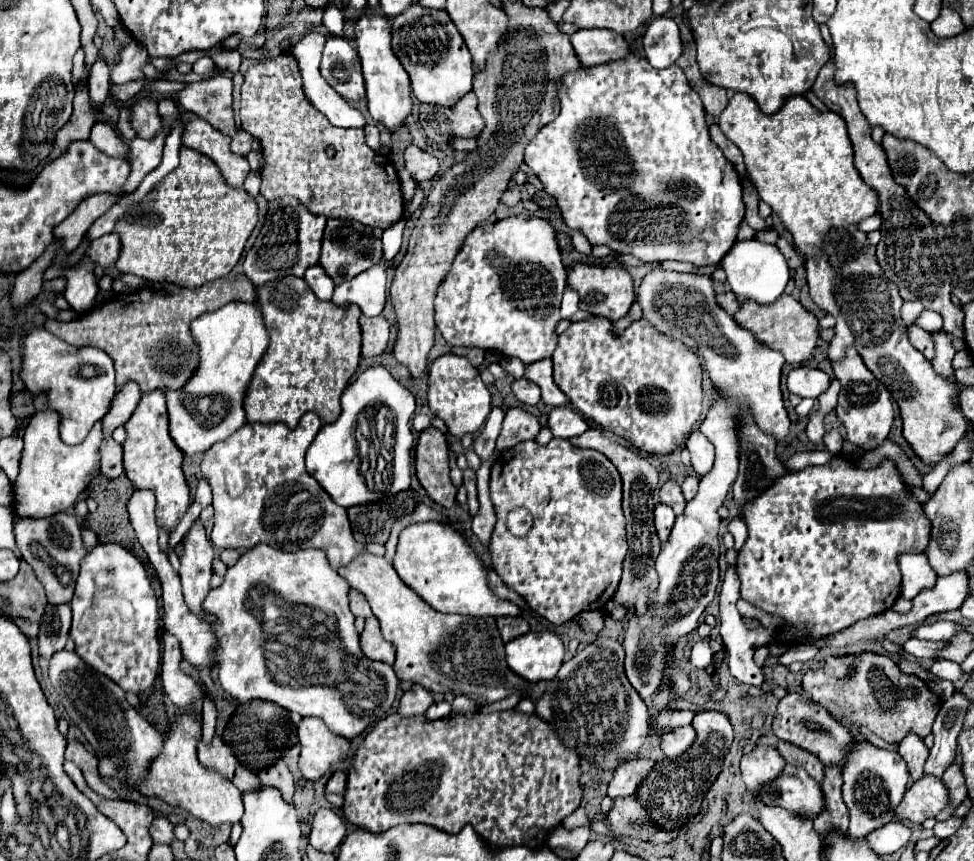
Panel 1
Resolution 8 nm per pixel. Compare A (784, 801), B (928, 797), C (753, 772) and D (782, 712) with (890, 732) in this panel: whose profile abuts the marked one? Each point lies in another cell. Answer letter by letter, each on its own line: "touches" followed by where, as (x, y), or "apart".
A: apart
B: apart
C: apart
D: touches (822, 705)

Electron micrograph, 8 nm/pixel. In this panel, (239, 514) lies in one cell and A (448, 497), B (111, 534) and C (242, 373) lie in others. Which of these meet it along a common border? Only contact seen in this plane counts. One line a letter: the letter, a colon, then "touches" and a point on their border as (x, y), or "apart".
A: apart
B: apart
C: touches (224, 439)

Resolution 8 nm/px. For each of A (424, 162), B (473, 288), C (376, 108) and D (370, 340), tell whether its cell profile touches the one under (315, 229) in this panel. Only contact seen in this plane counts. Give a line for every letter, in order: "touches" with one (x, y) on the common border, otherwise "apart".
A: apart
B: apart
C: apart
D: apart

